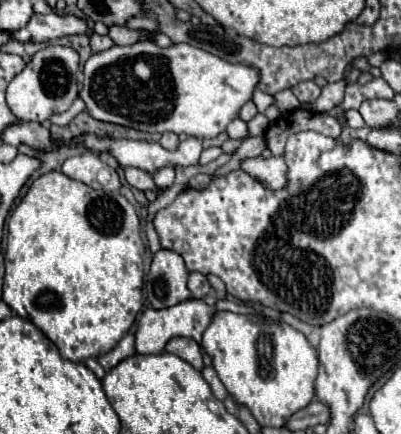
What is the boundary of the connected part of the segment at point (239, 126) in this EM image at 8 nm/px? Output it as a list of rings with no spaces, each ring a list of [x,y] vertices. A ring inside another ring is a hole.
[[[236,117],[230,125],[228,125],[228,129],[226,129],[226,133],[228,133],[228,137],[246,137],[248,135],[248,129],[246,129],[246,123],[240,119],[240,117]]]

